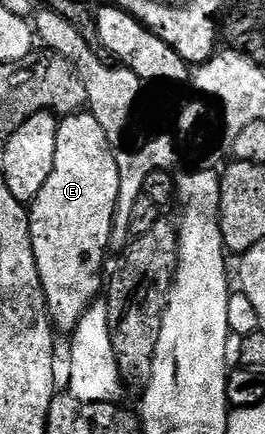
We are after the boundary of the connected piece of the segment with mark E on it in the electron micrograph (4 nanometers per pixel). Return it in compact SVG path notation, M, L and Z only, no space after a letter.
M82 109L75 115L64 116L57 125L57 140L55 141L55 165L51 165L51 177L47 177L47 185L39 189L39 193L33 199L29 207L29 232L31 233L31 249L35 249L35 265L39 265L39 281L43 281L43 293L49 306L49 318L52 319L54 328L58 332L72 333L77 330L79 321L85 316L85 310L92 307L97 295L103 291L103 275L101 270L105 267L105 254L111 251L113 237L113 218L115 217L115 205L119 197L119 165L117 164L118 152L114 144L107 141L107 133L103 133L103 125L95 121L95 117L88 110Z

